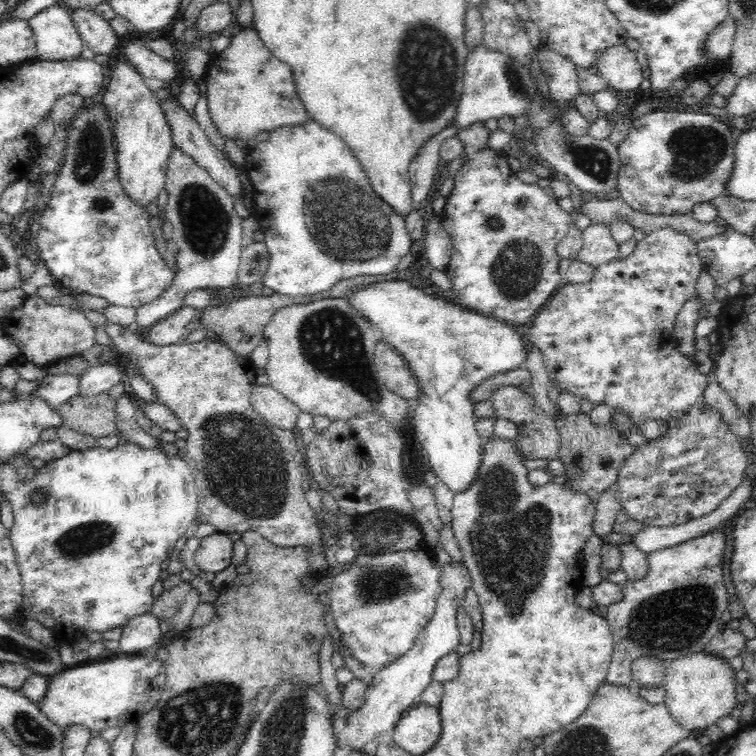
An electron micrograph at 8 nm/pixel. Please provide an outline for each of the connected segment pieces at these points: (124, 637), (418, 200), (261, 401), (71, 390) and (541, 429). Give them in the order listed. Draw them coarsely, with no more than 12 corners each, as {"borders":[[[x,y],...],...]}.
{"borders":[[[150,612],[122,626],[117,653],[141,653],[159,642]],[[454,126],[429,138],[409,164],[412,206],[430,196],[442,143]],[[269,384],[254,386],[252,408],[292,431],[301,410]],[[47,374],[29,394],[58,410],[79,394],[80,376]],[[510,385],[493,392],[493,414],[518,429],[521,454],[558,459],[555,421]]]}

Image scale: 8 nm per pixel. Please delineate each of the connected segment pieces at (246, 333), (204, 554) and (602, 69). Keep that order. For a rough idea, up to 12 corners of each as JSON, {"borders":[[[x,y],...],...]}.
{"borders":[[[276,293],[249,294],[205,307],[212,328],[250,359],[272,315],[301,302]],[[226,533],[200,542],[194,562],[201,572],[226,570],[234,542]],[[625,45],[595,68],[614,91],[636,90],[644,69]]]}

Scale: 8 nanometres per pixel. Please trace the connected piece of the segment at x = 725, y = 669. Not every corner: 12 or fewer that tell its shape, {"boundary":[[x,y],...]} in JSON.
{"boundary":[[728,658],[667,661],[663,703],[691,734],[738,710]]}

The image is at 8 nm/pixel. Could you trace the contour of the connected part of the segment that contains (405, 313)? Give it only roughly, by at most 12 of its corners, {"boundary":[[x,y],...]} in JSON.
{"boundary":[[382,280],[346,299],[420,383],[415,440],[477,480],[471,390],[525,366],[511,324]]}

